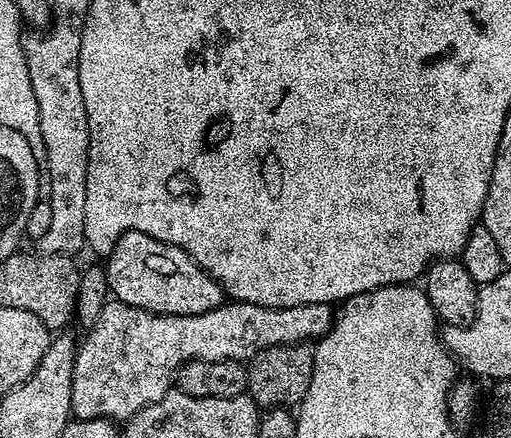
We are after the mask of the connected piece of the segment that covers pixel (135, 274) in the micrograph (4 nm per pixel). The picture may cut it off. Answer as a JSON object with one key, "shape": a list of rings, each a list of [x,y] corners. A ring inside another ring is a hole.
{"shape":[[[128,231],[119,237],[103,266],[108,294],[118,303],[126,303],[156,315],[198,315],[226,302],[221,285],[211,279],[183,249],[155,241],[147,233]]]}

